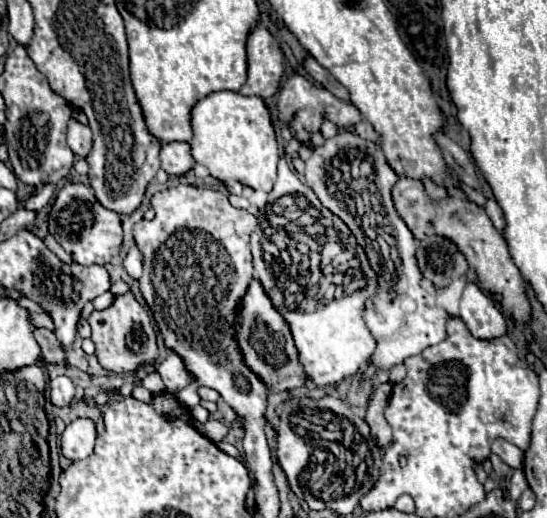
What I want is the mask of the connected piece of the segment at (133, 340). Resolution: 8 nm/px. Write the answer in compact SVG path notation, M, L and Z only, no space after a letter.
M130 291L126 295L116 297L108 309L94 311L88 317L88 323L92 327L92 341L96 343L98 361L108 371L114 371L114 373L134 371L140 363L152 363L158 357L152 315L144 305L140 305L134 299Z

